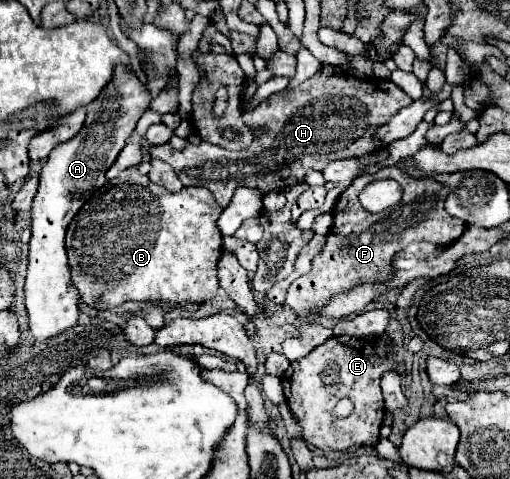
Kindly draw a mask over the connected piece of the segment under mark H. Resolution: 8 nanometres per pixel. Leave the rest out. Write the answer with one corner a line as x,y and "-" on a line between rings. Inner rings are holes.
321,65
321,69
297,89
273,93
257,109
243,113
243,121
247,125
269,127
269,131
259,139
253,139
247,149
227,151
201,141
199,145
187,145
183,151
175,151
165,143
161,147
151,147
151,157
169,163
185,187
205,187
221,207
227,207
235,189
241,185
259,191
259,195
285,191
303,183
309,169
321,171
321,167
331,159
375,153
383,147
375,137
375,131
411,101
413,99
389,79
349,79
337,69
337,65
-
325,91
333,93
333,99
329,99

